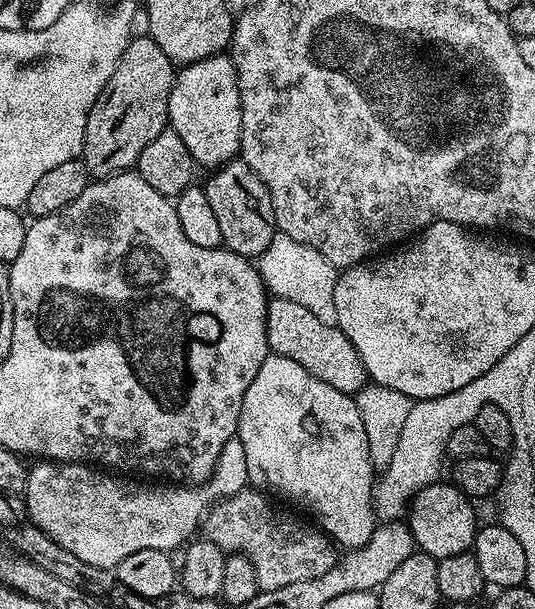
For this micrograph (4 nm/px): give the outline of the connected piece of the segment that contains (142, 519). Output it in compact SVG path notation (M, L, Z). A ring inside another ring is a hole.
M235 437L223 445L223 453L207 482L200 485L168 485L169 487L148 487L145 483L132 483L129 477L118 477L101 469L83 463L54 463L41 461L30 470L29 480L23 492L24 514L28 522L39 528L47 537L75 553L82 561L116 569L123 557L139 553L139 549L159 549L171 552L176 547L184 547L198 534L203 516L210 505L223 500L228 495L244 491L250 486L247 473L247 457L243 441Z

